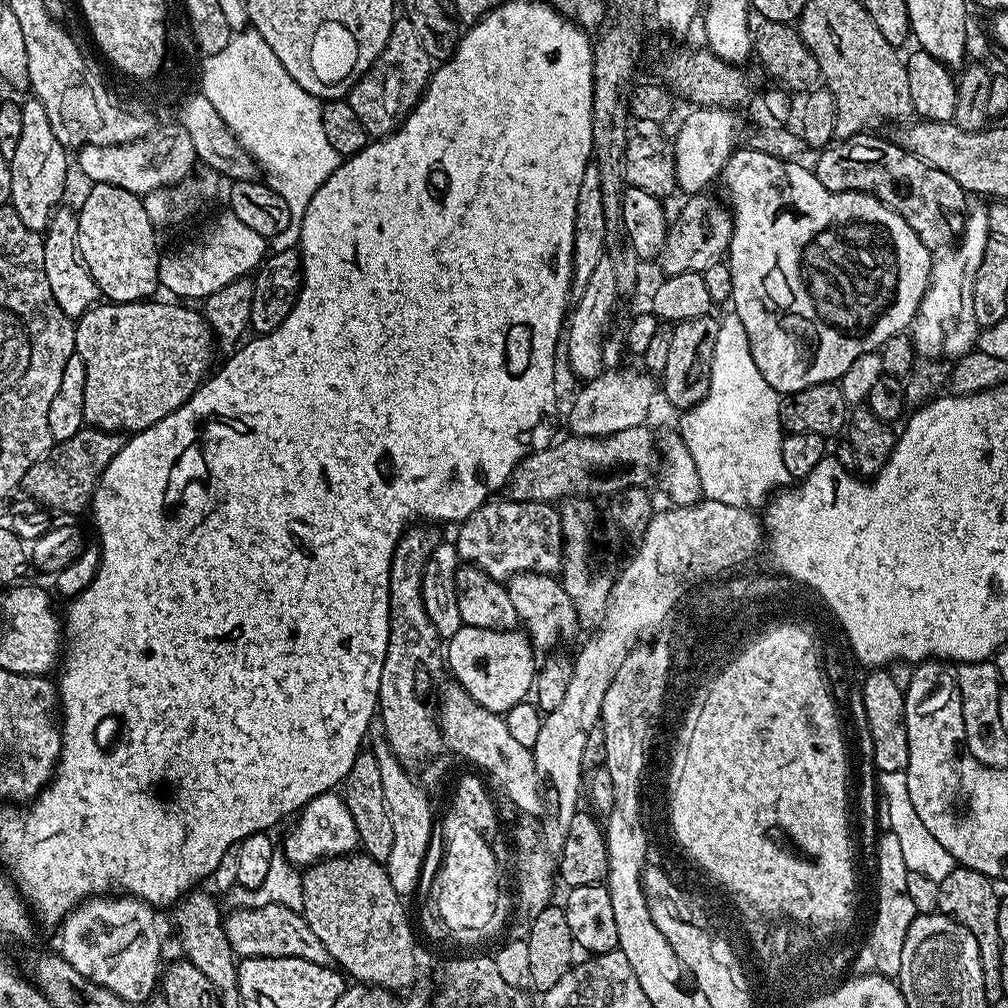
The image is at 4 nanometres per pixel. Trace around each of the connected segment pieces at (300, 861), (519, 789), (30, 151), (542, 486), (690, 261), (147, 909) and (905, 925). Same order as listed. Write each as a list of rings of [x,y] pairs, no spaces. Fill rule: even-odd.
[[[329,790],[315,796],[305,808],[300,809],[295,820],[296,825],[289,830],[288,837],[284,840],[284,848],[282,844],[282,855],[297,869],[304,870],[311,865],[319,864],[321,860],[333,856],[346,856],[357,851],[360,843],[358,830],[355,829],[354,820],[343,795]]]
[[[452,684],[444,692],[440,708],[438,704],[438,719],[445,749],[450,754],[452,752],[460,756],[492,776],[523,815],[537,818],[545,815],[546,805],[532,751],[510,735],[508,723],[503,717],[478,705],[465,689]]]
[[[28,98],[22,104],[22,134],[10,162],[10,206],[30,229],[41,234],[48,231],[48,223],[56,209],[61,207],[64,196],[64,183],[68,180],[69,153],[54,138],[54,129],[42,102]]]
[[[644,424],[598,439],[571,434],[565,437],[561,444],[549,443],[525,458],[510,474],[502,489],[503,495],[514,502],[533,500],[539,504],[552,504],[596,491],[616,494],[633,486],[647,485],[652,467],[656,468],[658,464],[657,437],[652,437],[651,430]]]
[[[709,194],[699,198],[688,198],[680,208],[680,213],[668,225],[668,237],[664,249],[658,257],[661,273],[664,276],[686,274],[687,272],[704,273],[708,267],[725,259],[732,247],[732,214],[723,203],[719,204]]]
[[[101,894],[91,897],[76,907],[73,912],[69,912],[64,917],[63,924],[59,927],[60,932],[60,948],[59,955],[66,958],[66,962],[70,962],[70,966],[74,966],[74,970],[78,970],[78,974],[82,974],[86,978],[90,978],[90,982],[94,982],[98,986],[104,986],[106,990],[110,990],[114,994],[118,994],[118,998],[122,998],[126,1002],[130,1002],[134,1006],[140,1006],[143,1000],[148,1000],[158,988],[158,981],[162,975],[162,963],[160,964],[160,932],[156,929],[156,916],[152,905],[145,904],[142,900],[137,900],[135,896],[127,894]]]
[[[885,831],[876,841],[876,921],[872,924],[872,960],[876,963],[875,971],[889,978],[899,977],[902,966],[902,946],[906,942],[906,934],[910,930],[910,922],[918,915],[914,902],[910,902],[910,894],[906,894],[906,878],[909,870],[902,858],[901,844],[897,834]]]

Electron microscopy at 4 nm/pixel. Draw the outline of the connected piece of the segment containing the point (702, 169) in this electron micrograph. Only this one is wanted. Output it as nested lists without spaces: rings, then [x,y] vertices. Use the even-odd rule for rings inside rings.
[[[697,107],[680,124],[676,140],[671,141],[676,159],[676,187],[684,194],[700,194],[712,179],[724,171],[726,162],[737,151],[735,111],[726,108]],[[704,188],[704,189],[703,189]]]

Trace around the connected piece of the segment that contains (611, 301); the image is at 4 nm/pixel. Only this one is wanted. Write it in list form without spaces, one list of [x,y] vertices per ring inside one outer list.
[[[609,258],[594,266],[590,278],[586,281],[586,290],[575,297],[574,307],[566,322],[566,344],[568,340],[568,364],[580,382],[591,382],[600,375],[604,364],[604,323],[608,315],[616,308],[616,300],[621,299],[617,287],[617,276],[614,262]]]

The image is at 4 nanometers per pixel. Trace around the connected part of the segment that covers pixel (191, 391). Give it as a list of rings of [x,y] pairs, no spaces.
[[[135,300],[132,304],[114,304],[111,302],[100,302],[97,303],[96,307],[91,308],[84,316],[79,317],[75,321],[76,325],[76,350],[75,355],[78,355],[82,358],[82,366],[86,366],[86,402],[84,403],[84,422],[85,425],[91,426],[93,428],[100,428],[102,431],[106,432],[116,432],[116,433],[123,433],[123,434],[135,434],[137,432],[145,432],[148,428],[153,428],[155,424],[158,422],[162,422],[162,418],[166,418],[170,414],[174,414],[174,410],[178,410],[182,407],[185,402],[189,400],[191,396],[193,396],[198,389],[200,389],[200,385],[204,383],[206,377],[213,371],[214,363],[212,364],[212,344],[214,348],[214,333],[212,331],[212,325],[208,323],[207,320],[204,318],[203,311],[197,310],[196,312],[194,309],[195,307],[192,306],[185,306],[183,303],[180,302],[172,302],[176,304],[152,304],[156,302],[145,302],[143,300]]]

